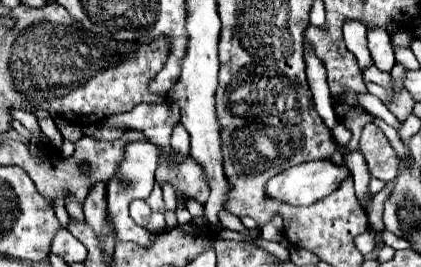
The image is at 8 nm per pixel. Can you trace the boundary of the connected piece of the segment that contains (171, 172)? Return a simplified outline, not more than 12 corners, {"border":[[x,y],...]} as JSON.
{"border":[[191,157],[177,165],[162,163],[155,179],[173,185],[177,207],[189,199],[205,203],[209,187]]}

